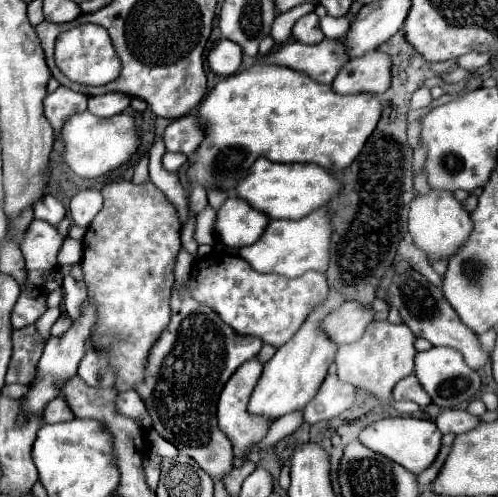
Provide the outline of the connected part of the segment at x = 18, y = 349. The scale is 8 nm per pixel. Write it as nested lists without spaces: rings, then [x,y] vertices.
[[[35,326],[13,330],[13,358],[5,376],[5,384],[31,384],[43,346],[45,340],[39,336]]]

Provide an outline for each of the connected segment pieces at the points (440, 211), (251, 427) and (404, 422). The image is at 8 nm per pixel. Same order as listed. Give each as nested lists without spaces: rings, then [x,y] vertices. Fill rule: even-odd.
[[[431,188],[427,194],[415,194],[409,208],[409,232],[419,248],[427,252],[429,258],[453,256],[459,246],[467,240],[473,230],[471,214],[463,208],[463,204],[455,198],[449,190],[435,190]]]
[[[255,356],[251,360],[247,360],[243,366],[239,366],[233,376],[227,380],[221,396],[219,396],[219,404],[217,404],[217,418],[219,418],[219,428],[223,430],[223,434],[231,440],[233,444],[233,454],[237,458],[243,458],[255,444],[259,444],[267,432],[269,432],[269,426],[273,424],[271,418],[265,418],[265,416],[257,416],[257,414],[251,414],[247,410],[247,404],[249,404],[249,398],[251,398],[251,392],[253,388],[257,386],[259,378],[261,378],[261,372],[263,372],[263,362]]]
[[[397,416],[397,418],[381,418],[373,422],[371,426],[363,428],[359,432],[357,440],[367,446],[373,452],[379,452],[387,456],[389,460],[395,460],[403,468],[407,468],[413,474],[419,474],[425,470],[437,456],[441,448],[441,432],[431,420],[419,420],[419,418],[409,418],[409,416]]]

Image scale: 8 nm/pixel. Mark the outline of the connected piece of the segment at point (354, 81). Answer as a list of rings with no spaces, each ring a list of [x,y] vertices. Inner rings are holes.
[[[373,50],[369,54],[363,54],[361,58],[349,60],[331,86],[339,94],[355,92],[383,94],[389,84],[391,84],[391,56],[381,50]]]

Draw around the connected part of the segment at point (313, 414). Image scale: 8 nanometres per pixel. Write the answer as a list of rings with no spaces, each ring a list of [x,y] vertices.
[[[327,374],[319,392],[315,394],[315,398],[303,410],[305,422],[317,424],[321,420],[329,420],[329,418],[339,416],[341,412],[345,412],[353,406],[355,396],[357,396],[355,386],[339,382],[337,376]]]

